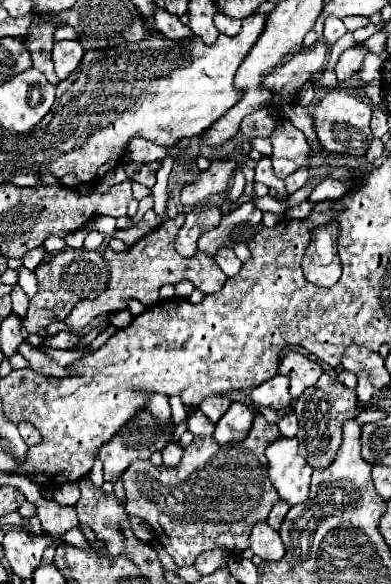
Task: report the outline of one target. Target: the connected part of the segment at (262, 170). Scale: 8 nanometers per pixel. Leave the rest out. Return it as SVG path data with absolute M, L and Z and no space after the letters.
M263 157L263 159L257 161L257 167L255 167L255 181L267 185L268 188L273 187L277 191L278 201L287 201L289 194L286 190L285 181L273 175L271 159L269 159L269 157Z

